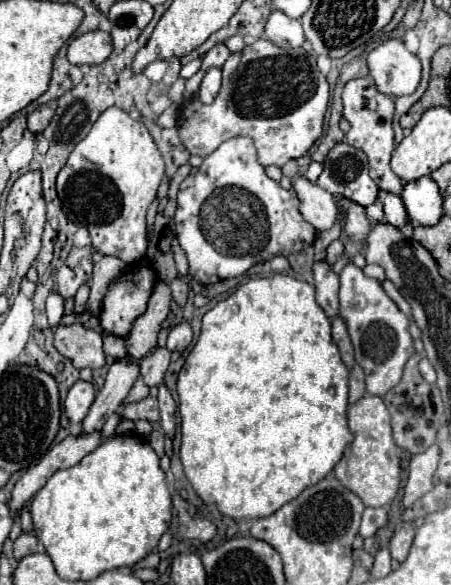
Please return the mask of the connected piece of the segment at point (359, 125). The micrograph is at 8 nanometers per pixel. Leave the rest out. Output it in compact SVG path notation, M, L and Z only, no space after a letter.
M357 78L357 80L349 80L343 88L343 118L349 120L351 130L347 132L347 144L363 150L369 158L369 176L375 180L375 184L379 186L381 192L395 192L401 194L403 184L399 180L399 176L391 170L389 160L395 148L393 142L393 112L395 112L395 104L393 104L393 96L381 94L373 80L367 78Z

